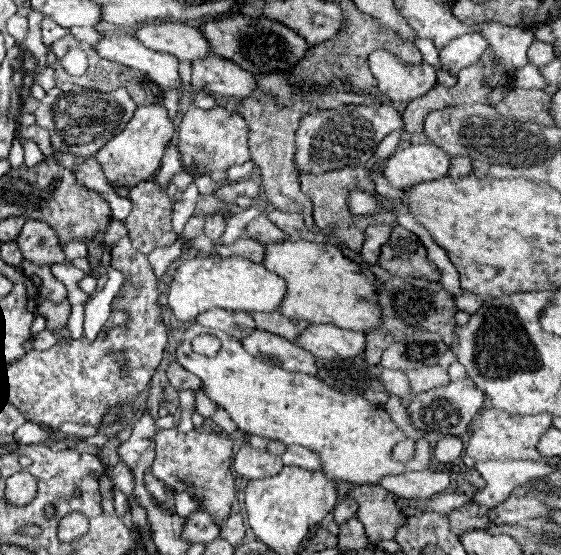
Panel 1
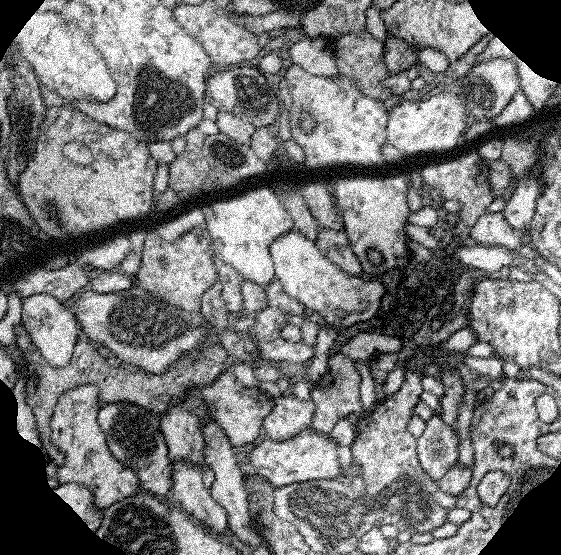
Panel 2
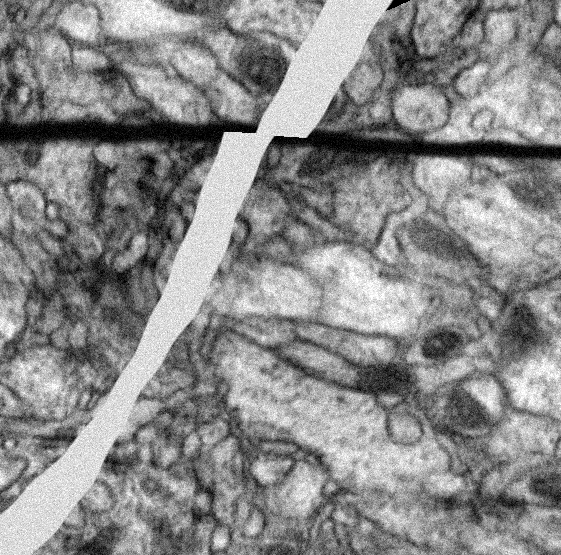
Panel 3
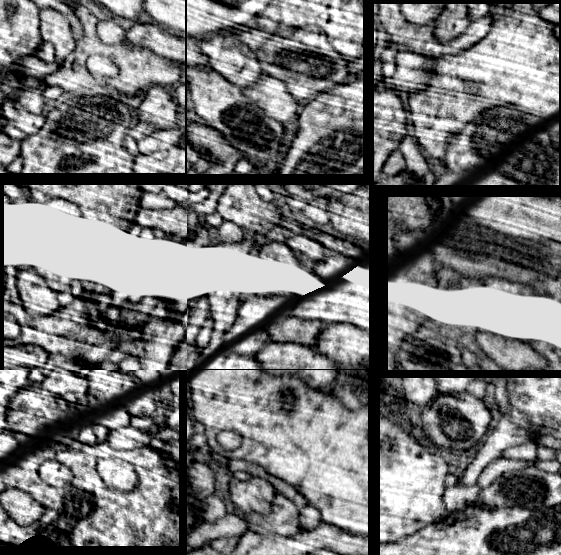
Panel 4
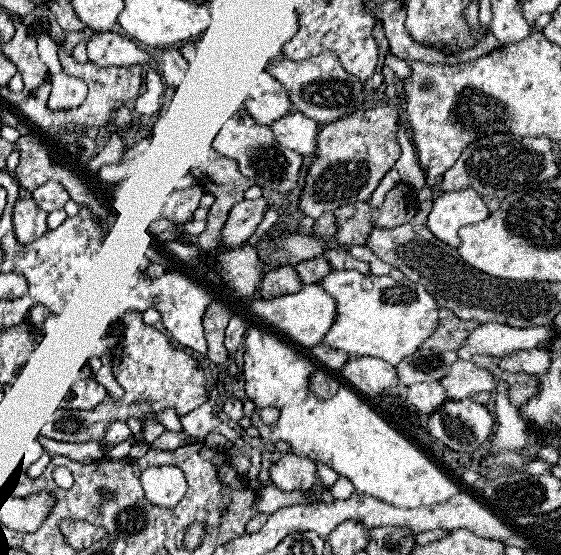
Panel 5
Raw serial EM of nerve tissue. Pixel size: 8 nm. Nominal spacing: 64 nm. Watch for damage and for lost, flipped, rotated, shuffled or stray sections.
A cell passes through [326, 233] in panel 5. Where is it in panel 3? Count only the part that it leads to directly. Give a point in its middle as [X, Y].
[321, 198]

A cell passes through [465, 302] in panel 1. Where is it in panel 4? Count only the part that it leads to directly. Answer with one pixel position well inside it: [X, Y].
[510, 355]

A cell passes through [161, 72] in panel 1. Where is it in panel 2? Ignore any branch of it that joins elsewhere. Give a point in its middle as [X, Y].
[228, 490]

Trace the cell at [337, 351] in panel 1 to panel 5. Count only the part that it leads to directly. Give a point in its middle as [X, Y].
[370, 375]

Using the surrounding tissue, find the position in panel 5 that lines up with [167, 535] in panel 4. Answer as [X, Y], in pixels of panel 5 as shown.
[205, 534]

